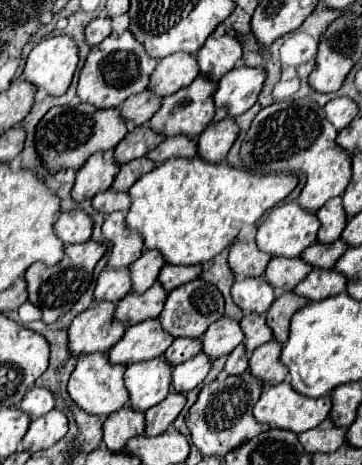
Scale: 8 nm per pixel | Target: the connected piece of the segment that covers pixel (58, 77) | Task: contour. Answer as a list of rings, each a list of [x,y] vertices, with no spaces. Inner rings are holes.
[[[57,35],[41,41],[29,53],[21,79],[45,91],[51,97],[63,95],[71,85],[77,69],[77,45],[67,35]]]

